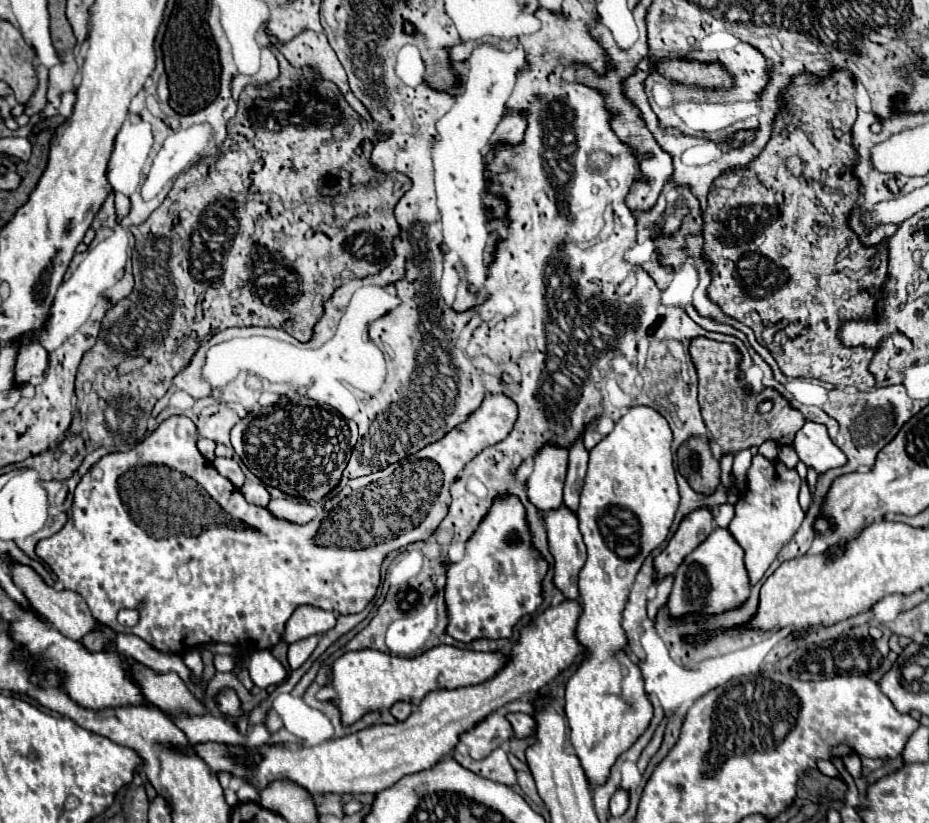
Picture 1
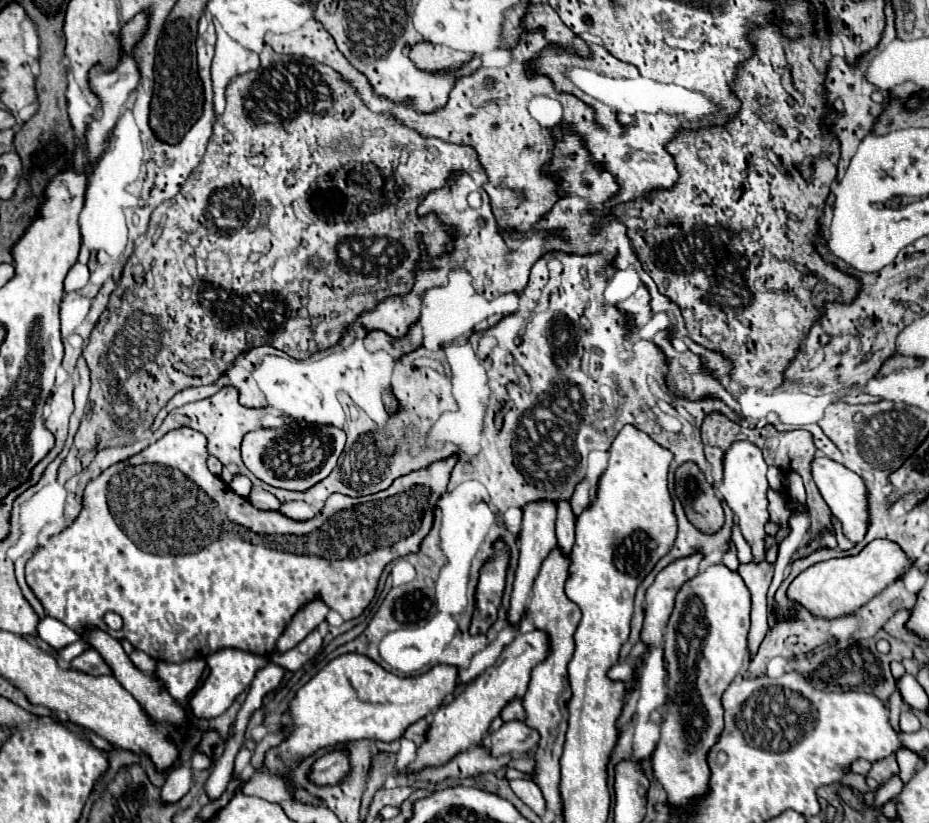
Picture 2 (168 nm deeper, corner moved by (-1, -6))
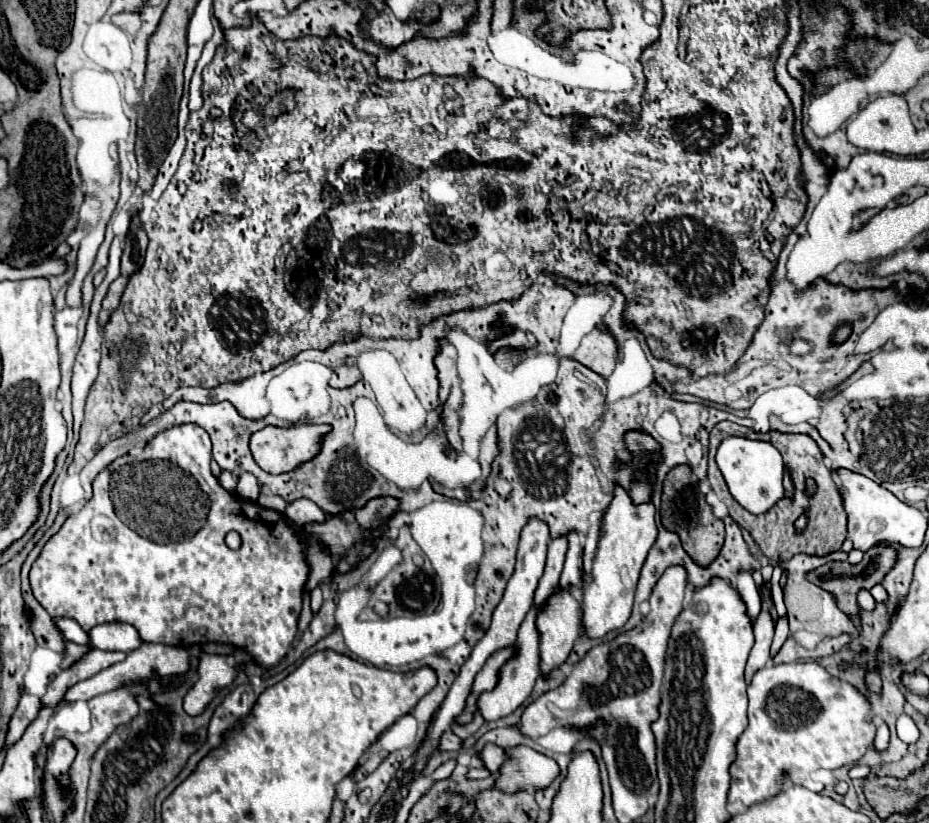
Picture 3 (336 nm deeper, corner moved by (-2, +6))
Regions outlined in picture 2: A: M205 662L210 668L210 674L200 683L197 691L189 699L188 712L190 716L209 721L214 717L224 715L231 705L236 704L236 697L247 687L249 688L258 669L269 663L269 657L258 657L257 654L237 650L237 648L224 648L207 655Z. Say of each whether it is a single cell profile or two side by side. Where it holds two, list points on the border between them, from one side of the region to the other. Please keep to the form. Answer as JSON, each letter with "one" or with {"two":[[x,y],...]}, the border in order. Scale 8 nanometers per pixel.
{"A":"one"}

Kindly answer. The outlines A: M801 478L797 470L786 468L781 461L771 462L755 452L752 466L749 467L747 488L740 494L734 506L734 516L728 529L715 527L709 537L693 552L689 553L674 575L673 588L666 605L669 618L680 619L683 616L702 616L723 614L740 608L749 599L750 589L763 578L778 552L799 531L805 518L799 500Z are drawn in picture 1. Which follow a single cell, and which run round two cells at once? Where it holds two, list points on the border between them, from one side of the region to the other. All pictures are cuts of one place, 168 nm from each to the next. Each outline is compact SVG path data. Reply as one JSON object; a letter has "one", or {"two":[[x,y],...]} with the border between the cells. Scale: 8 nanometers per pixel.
{"A":{"two":[[728,528],[728,532],[741,548],[744,566],[751,587]]}}

